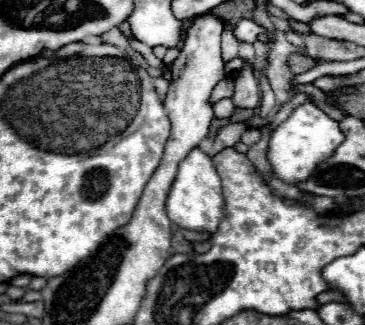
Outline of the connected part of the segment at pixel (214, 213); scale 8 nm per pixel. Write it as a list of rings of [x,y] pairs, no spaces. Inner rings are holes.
[[[200,148],[190,150],[190,154],[178,166],[178,174],[174,178],[174,184],[172,184],[168,200],[166,200],[168,218],[174,224],[178,224],[180,228],[216,232],[216,228],[224,216],[222,206],[224,206],[224,200],[222,200],[220,178],[216,174],[212,158],[208,154],[204,154]]]

